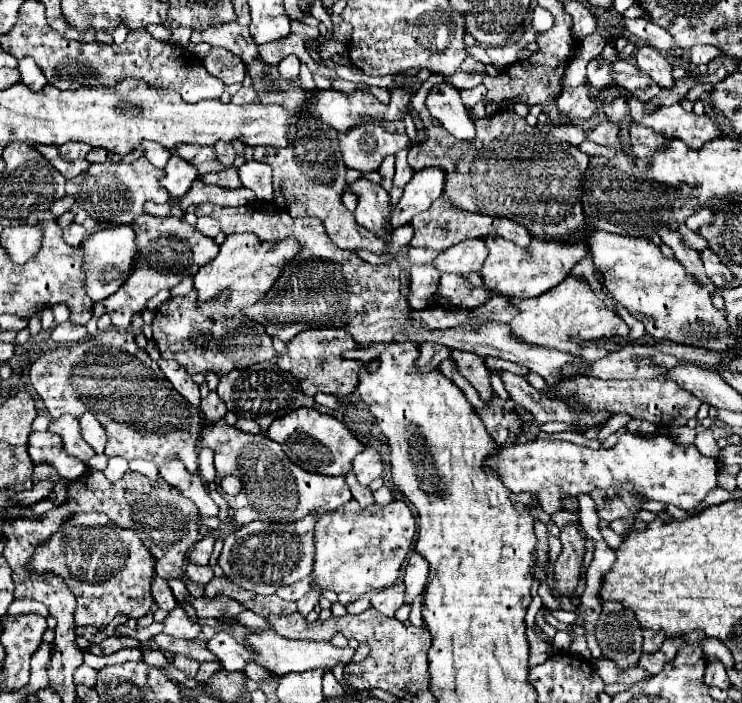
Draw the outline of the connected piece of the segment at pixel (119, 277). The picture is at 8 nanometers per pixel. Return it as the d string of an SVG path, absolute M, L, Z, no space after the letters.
M112 226L106 230L98 230L84 240L82 250L84 250L84 274L88 296L94 302L100 302L112 296L132 274L132 264L136 260L136 234L132 226Z

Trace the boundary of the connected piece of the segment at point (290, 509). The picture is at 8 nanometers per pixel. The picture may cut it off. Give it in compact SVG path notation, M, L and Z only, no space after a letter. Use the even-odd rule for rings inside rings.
M224 420L216 424L206 424L200 434L200 444L210 446L216 452L216 484L218 492L228 500L230 508L236 512L234 522L244 526L254 520L262 522L292 522L298 518L304 518L308 514L322 516L330 510L340 508L342 504L352 500L350 488L344 482L344 478L332 478L332 476L320 476L302 470L300 466L292 464L288 456L282 452L280 444L270 440L264 434L244 434L232 426L228 426ZM224 476L238 476L244 482L244 488L238 496L228 496L220 490L220 480Z

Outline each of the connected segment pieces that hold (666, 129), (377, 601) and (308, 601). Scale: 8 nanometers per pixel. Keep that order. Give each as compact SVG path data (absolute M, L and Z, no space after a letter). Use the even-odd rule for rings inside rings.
M608 88L608 90L600 92L600 94L596 96L596 100L598 100L598 102L612 102L612 100L614 100L616 96L620 96L620 94L626 96L634 122L638 122L638 124L642 124L642 126L650 126L650 128L654 128L658 134L662 134L662 136L666 136L666 138L678 138L678 140L686 142L690 148L694 148L694 150L696 150L696 148L702 148L708 140L716 140L716 138L722 136L722 132L714 126L714 122L712 122L706 114L696 116L694 112L686 112L680 104L662 106L662 108L658 108L654 114L646 114L646 112L644 112L644 104L642 104L640 100L636 100L636 98L634 98L628 90L624 90L624 88Z
M394 584L390 588L384 588L380 592L376 592L370 598L372 606L376 610L380 610L386 616L394 616L394 612L404 604L404 584Z
M310 580L310 592L304 596L304 598L300 598L296 604L298 604L298 612L302 614L302 616L306 616L308 612L312 612L314 610L314 606L318 604L318 600L320 600L320 594L322 594L322 590L320 590L320 586L316 586L314 584L314 580Z

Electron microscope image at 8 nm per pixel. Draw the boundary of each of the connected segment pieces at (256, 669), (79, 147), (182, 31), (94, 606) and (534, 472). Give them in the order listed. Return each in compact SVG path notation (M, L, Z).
M254 662L249 663L243 669L243 672L249 679L254 680L256 682L260 680L270 680L271 678L271 673L268 670L262 668Z
M68 142L68 144L60 146L60 154L64 154L64 158L68 158L68 160L84 158L90 150L92 150L92 146L84 144L84 142Z
M178 28L178 30L174 30L172 32L172 38L170 38L170 42L174 42L174 44L180 44L180 46L186 46L188 42L190 42L190 34L192 34L192 28Z
M76 514L68 522L64 522L58 532L42 546L36 548L30 568L34 572L56 572L66 580L66 586L72 590L72 594L78 600L76 606L76 624L78 626L104 626L110 624L112 618L122 612L128 618L142 618L150 606L152 606L152 594L150 594L150 584L154 578L154 558L148 552L148 548L142 544L142 540L136 536L132 530L124 530L114 526L108 516L104 514Z
M626 432L608 450L592 450L576 446L572 442L548 442L534 440L526 444L514 444L500 448L498 454L486 458L486 468L500 474L506 488L512 492L532 492L538 496L544 512L560 512L560 498L578 496L580 492L592 492L594 488L626 488L638 492L646 500L662 504L674 504L680 510L694 512L706 494L716 488L716 476L720 462L706 458L696 446L676 444L670 436L638 436Z

